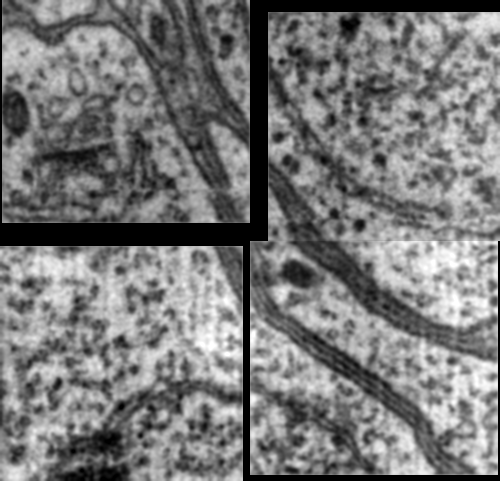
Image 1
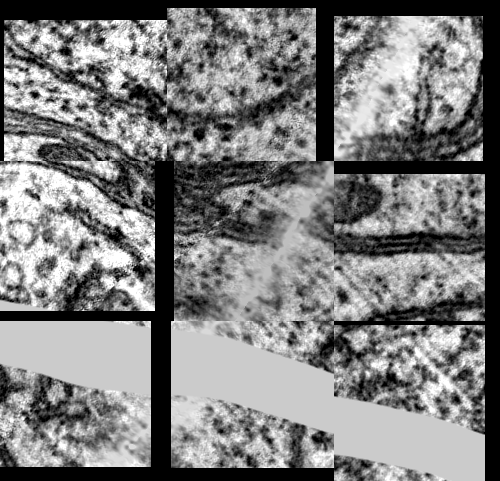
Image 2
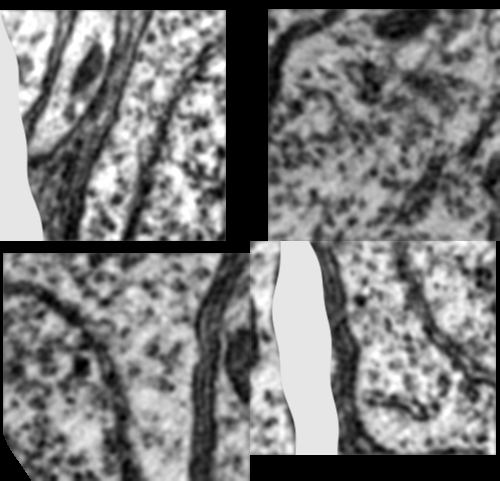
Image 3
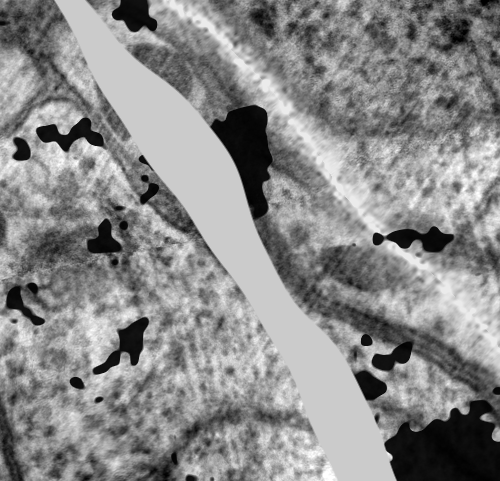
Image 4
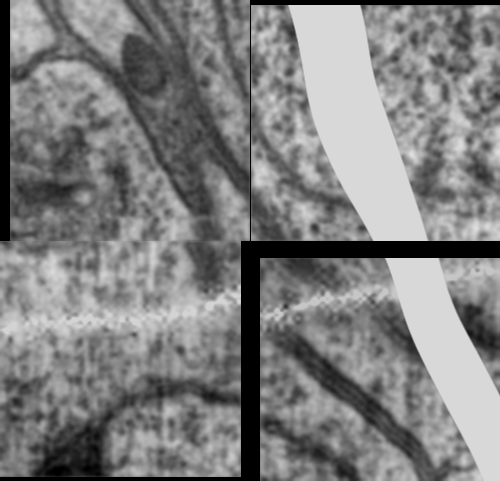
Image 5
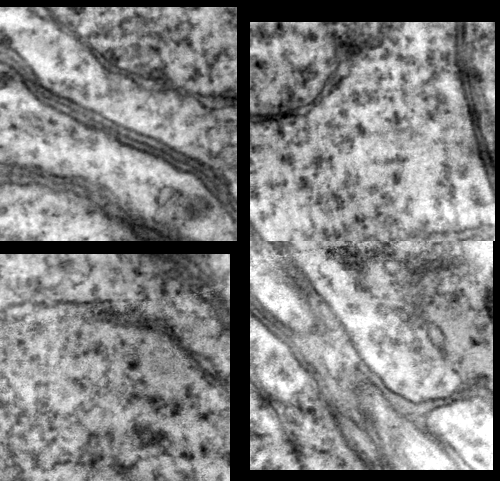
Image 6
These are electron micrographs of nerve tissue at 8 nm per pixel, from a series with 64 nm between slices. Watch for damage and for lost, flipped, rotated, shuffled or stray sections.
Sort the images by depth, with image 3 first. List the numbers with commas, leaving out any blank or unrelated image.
3, 2, 4, 5, 1, 6

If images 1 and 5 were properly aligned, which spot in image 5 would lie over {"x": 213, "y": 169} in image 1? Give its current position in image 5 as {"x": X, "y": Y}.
{"x": 194, "y": 196}

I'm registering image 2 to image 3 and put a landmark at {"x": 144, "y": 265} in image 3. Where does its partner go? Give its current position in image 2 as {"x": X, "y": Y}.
{"x": 281, "y": 288}

